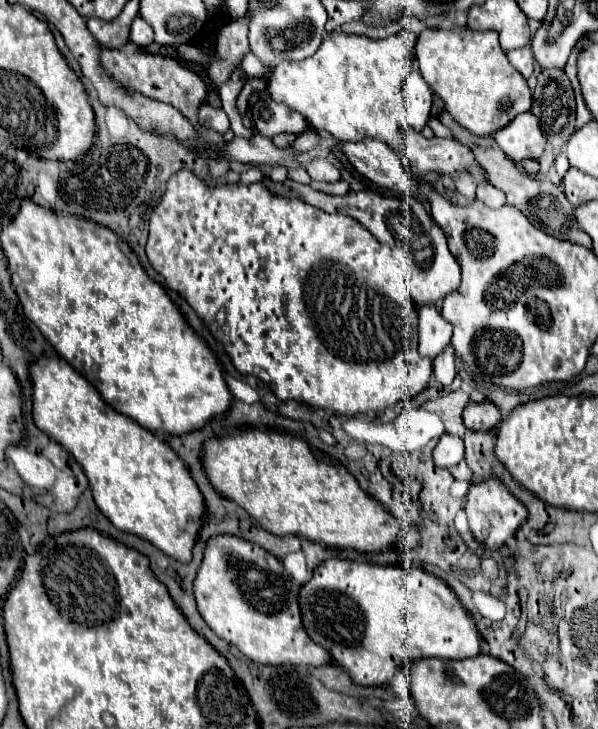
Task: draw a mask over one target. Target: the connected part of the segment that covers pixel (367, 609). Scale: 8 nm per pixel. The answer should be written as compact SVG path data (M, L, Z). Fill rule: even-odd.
M338 558L324 560L314 570L312 580L300 590L300 610L310 638L330 650L334 662L360 686L384 686L394 678L402 664L408 666L420 658L460 660L480 654L482 638L468 610L442 578L424 572L422 568L378 566Z

